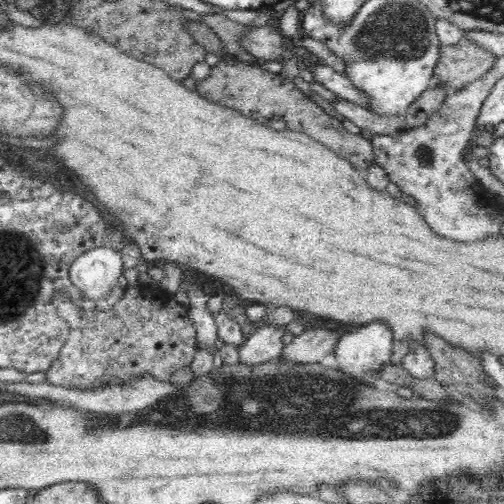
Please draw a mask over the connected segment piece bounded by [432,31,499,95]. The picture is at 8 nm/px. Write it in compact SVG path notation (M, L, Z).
M464 31L456 44L440 42L438 62L432 70L432 86L444 87L446 94L454 94L483 79L498 59L498 56L469 38Z

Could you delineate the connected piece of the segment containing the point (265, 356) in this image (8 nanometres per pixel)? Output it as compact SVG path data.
M262 324L239 348L240 365L253 366L279 360L283 351L281 340L288 333L287 325Z

